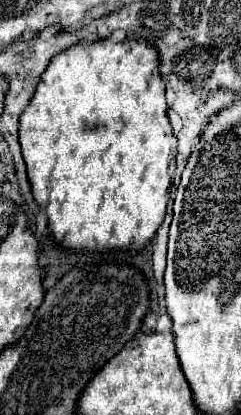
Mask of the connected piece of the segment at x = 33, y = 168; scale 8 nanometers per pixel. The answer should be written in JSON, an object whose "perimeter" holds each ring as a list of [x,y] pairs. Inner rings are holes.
{"perimeter":[[[130,37],[126,41],[114,43],[112,39],[100,39],[100,41],[86,41],[86,43],[76,43],[60,53],[56,53],[46,71],[40,77],[40,83],[36,87],[36,95],[28,103],[28,109],[20,115],[20,145],[22,145],[22,155],[28,167],[28,179],[32,183],[32,193],[34,199],[40,203],[40,207],[48,215],[48,229],[56,243],[68,249],[124,249],[124,247],[134,247],[140,249],[144,247],[160,227],[164,213],[166,213],[166,203],[168,203],[168,189],[170,189],[170,175],[168,167],[170,161],[176,157],[176,137],[172,133],[172,125],[168,119],[168,103],[164,97],[164,79],[160,75],[160,61],[158,61],[158,51],[150,41],[142,41],[140,37]]]}

